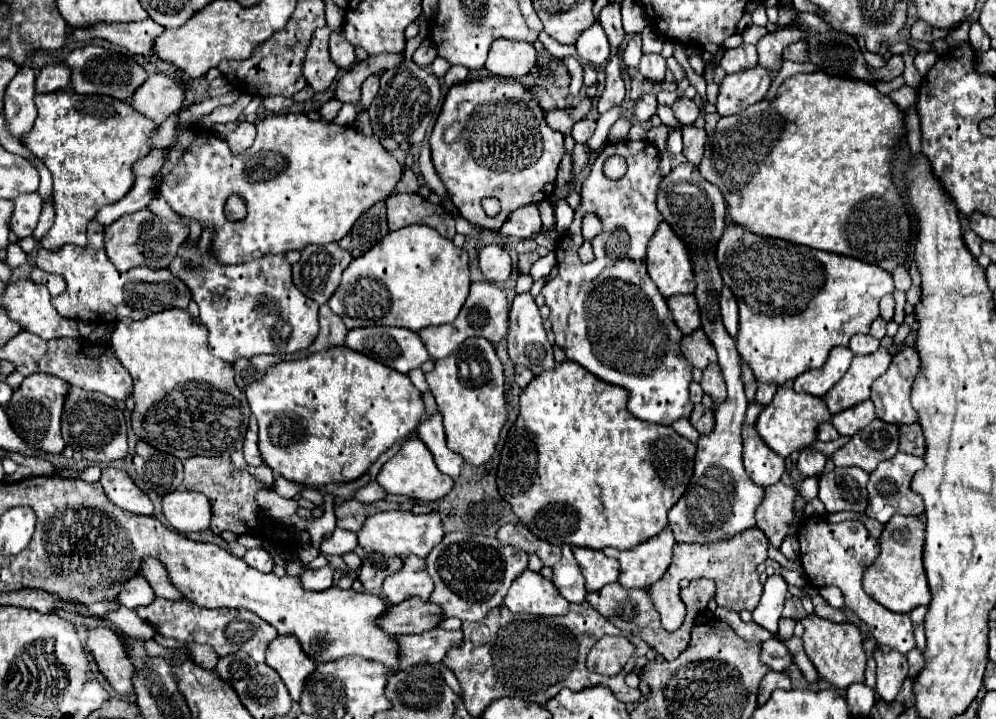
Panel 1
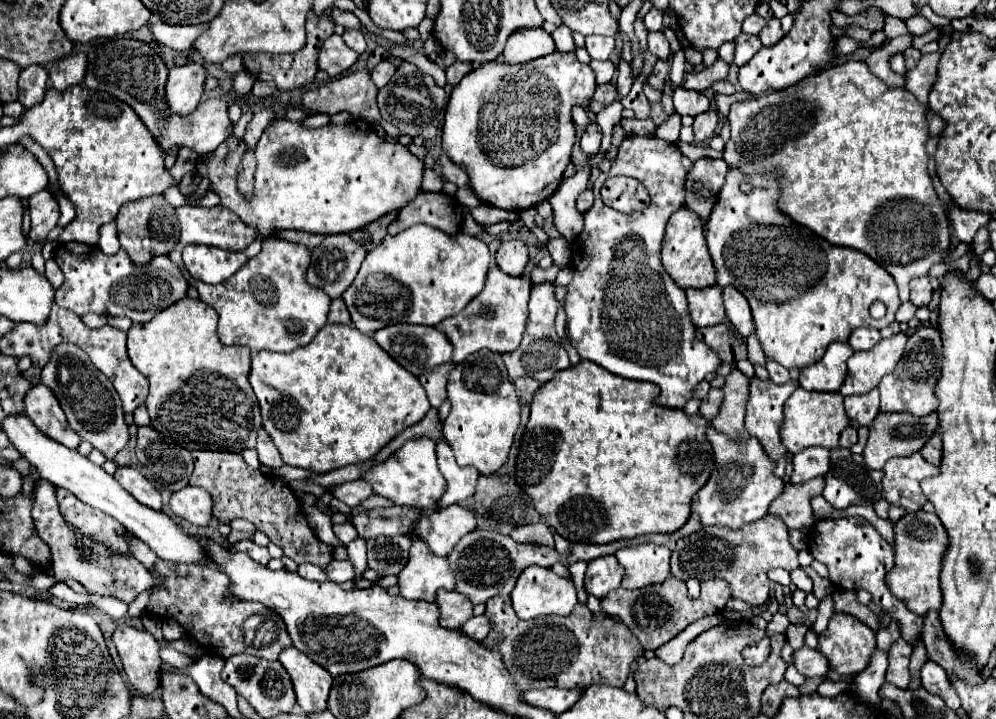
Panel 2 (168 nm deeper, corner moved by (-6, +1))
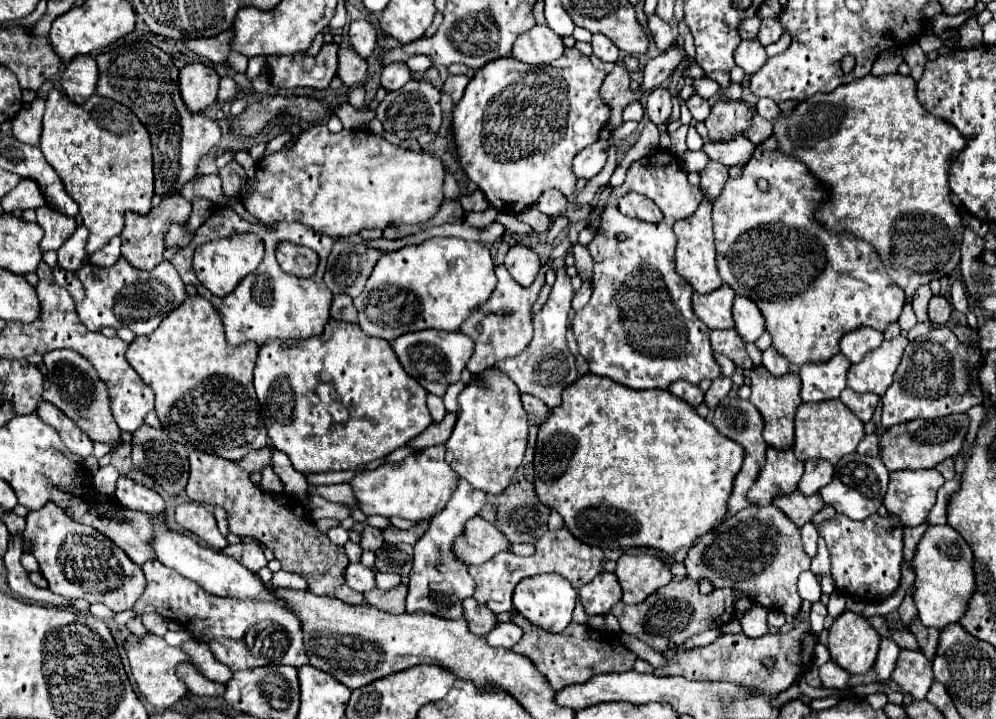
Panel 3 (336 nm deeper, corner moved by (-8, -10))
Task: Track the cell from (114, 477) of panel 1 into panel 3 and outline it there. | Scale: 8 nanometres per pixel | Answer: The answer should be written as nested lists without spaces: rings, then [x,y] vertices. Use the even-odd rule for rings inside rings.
[[[124,475],[116,483],[114,497],[118,499],[120,505],[138,509],[138,511],[146,511],[146,513],[162,513],[166,509],[164,499],[154,489],[148,489]]]

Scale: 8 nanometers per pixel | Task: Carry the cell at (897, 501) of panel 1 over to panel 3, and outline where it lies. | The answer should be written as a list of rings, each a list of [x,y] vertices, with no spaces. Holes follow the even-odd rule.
[[[906,469],[890,473],[890,485],[884,495],[884,507],[898,515],[906,527],[922,525],[936,503],[936,493],[944,485],[944,477],[936,469]]]

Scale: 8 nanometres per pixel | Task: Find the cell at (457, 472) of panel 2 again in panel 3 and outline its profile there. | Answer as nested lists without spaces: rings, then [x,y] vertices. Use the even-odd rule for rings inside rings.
[[[466,479],[458,481],[458,489],[454,491],[452,499],[448,501],[446,509],[432,517],[428,531],[424,537],[414,545],[414,565],[410,571],[410,591],[406,597],[406,611],[408,613],[430,613],[440,619],[462,619],[464,609],[462,601],[474,595],[474,579],[468,573],[468,565],[462,563],[454,555],[454,539],[464,535],[464,525],[468,519],[476,517],[486,503],[486,493],[470,487]]]

